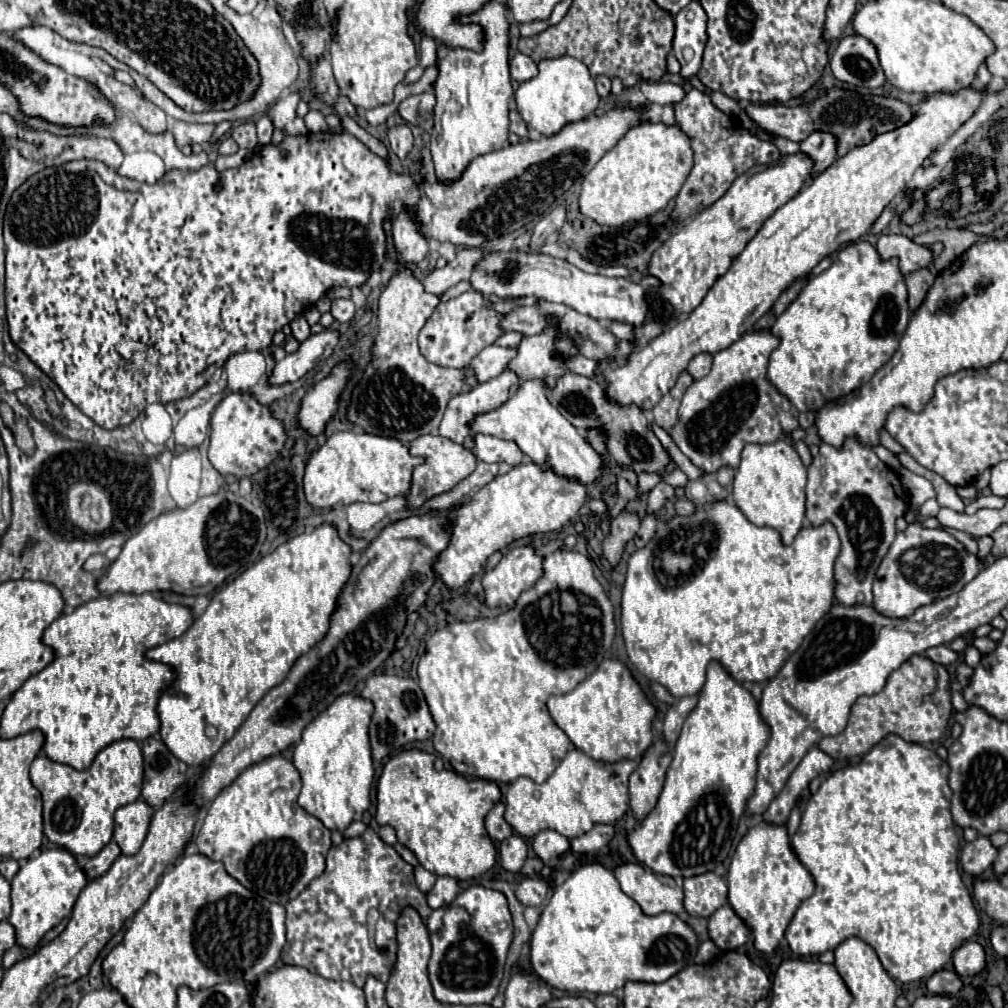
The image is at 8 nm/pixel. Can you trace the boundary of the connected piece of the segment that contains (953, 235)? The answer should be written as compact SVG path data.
M956 228L956 230L934 230L928 234L936 234L936 240L944 244L944 252L940 256L936 256L934 260L934 270L942 272L946 270L958 256L962 256L970 246L974 246L976 242L986 242L986 240L996 240L994 236L986 236L986 234L976 234L972 230L966 228Z

